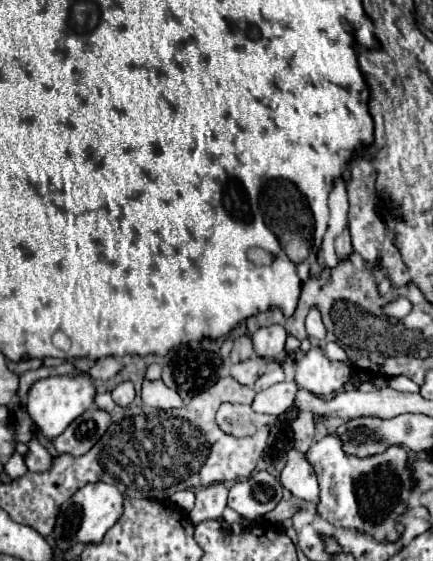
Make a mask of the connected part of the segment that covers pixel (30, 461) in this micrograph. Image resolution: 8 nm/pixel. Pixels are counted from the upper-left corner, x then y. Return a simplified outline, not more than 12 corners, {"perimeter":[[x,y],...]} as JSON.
{"perimeter":[[30,439],[24,463],[28,471],[46,471],[52,455]]}

